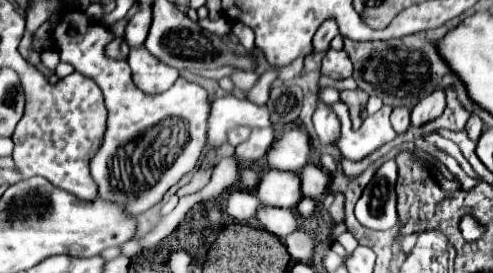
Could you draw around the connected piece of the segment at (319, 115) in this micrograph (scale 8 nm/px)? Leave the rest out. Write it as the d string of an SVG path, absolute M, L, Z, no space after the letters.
M317 101L317 109L313 113L313 125L323 145L335 145L339 135L339 121L327 103Z

